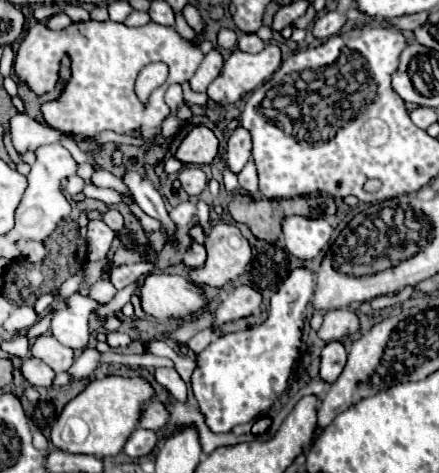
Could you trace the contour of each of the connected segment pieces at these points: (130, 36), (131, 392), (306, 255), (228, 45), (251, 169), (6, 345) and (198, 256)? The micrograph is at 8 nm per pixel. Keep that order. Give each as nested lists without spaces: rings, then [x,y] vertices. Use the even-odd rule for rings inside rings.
[[[87,21],[73,23],[63,31],[51,31],[43,23],[37,23],[29,29],[17,51],[15,73],[19,79],[27,81],[35,93],[47,93],[55,89],[59,63],[67,53],[71,57],[71,79],[63,87],[59,99],[41,105],[41,113],[51,129],[65,135],[85,135],[89,137],[89,143],[93,143],[91,139],[95,135],[107,129],[123,135],[139,131],[143,137],[155,137],[161,133],[161,123],[169,115],[169,107],[163,99],[167,87],[187,81],[203,61],[203,51],[197,45],[197,37],[193,41],[183,39],[173,27],[163,27],[157,23],[125,27],[123,23],[115,21]],[[153,61],[163,61],[169,65],[169,77],[151,93],[147,103],[141,103],[139,99],[133,99],[133,83],[139,71]]]
[[[105,377],[105,379],[95,379],[91,381],[85,391],[81,391],[75,399],[71,399],[65,409],[61,411],[59,419],[51,427],[51,443],[55,449],[61,449],[65,453],[79,453],[79,455],[97,455],[97,457],[113,457],[117,455],[131,431],[137,427],[141,405],[153,397],[153,389],[147,381],[135,377],[135,379],[125,379],[125,377]],[[69,417],[81,417],[87,427],[89,427],[89,437],[83,443],[65,443],[61,439],[63,425],[67,423]]]
[[[283,219],[283,239],[287,243],[287,249],[301,261],[315,259],[329,245],[331,233],[333,229],[325,219]]]
[[[228,28],[221,29],[217,37],[217,44],[220,47],[220,49],[233,49],[233,47],[235,47],[235,43],[233,43],[233,36],[236,36],[235,34],[236,33],[234,30]]]
[[[249,161],[245,165],[245,169],[239,173],[239,185],[245,193],[249,195],[255,195],[259,189],[257,189],[257,171],[255,171],[255,165],[253,161]]]
[[[26,334],[18,335],[13,341],[2,342],[1,349],[10,355],[20,358],[26,358],[28,350],[30,351],[31,342]]]
[[[191,243],[191,247],[183,253],[183,263],[187,267],[201,267],[205,263],[205,257],[207,257],[205,247],[199,243]]]

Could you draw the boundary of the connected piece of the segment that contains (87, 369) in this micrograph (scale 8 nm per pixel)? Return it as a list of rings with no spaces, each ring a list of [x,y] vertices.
[[[85,349],[75,359],[75,363],[71,365],[69,373],[73,377],[77,377],[77,379],[83,379],[83,377],[89,377],[97,365],[99,365],[99,353],[97,353],[97,349]]]

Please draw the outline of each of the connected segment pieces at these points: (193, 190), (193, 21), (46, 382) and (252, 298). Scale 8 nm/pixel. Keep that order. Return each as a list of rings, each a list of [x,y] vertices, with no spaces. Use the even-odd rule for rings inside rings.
[[[183,167],[179,173],[181,189],[187,195],[201,195],[203,189],[207,187],[207,177],[199,167]]]
[[[187,3],[182,12],[186,12],[186,21],[190,21],[190,27],[194,30],[196,36],[203,35],[203,31],[205,31],[205,21],[203,21],[199,9]]]
[[[35,357],[23,359],[21,373],[33,387],[51,387],[55,379],[53,369],[49,369],[49,365],[45,365],[41,359],[35,359]]]
[[[247,285],[235,287],[227,295],[227,299],[219,303],[219,307],[215,311],[215,323],[223,325],[227,321],[249,317],[249,315],[259,311],[259,305],[261,305],[261,293],[259,291],[255,291],[253,287],[247,287]]]

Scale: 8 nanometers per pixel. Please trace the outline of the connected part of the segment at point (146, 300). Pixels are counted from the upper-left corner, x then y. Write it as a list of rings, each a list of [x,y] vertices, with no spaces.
[[[149,273],[139,291],[141,309],[159,321],[169,317],[185,319],[205,307],[203,291],[179,275]]]

